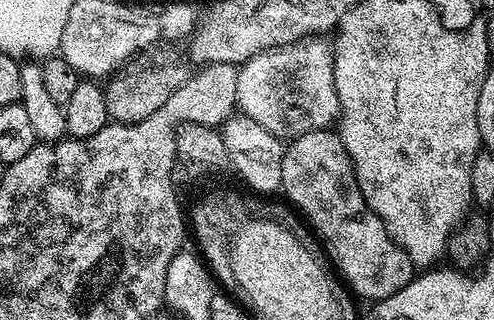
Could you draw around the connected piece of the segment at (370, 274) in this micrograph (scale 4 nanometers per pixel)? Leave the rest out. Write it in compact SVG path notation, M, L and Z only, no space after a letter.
M324 129L310 131L295 136L286 144L281 161L282 194L287 194L291 203L299 206L299 211L311 222L311 227L323 238L323 247L331 258L333 266L339 270L339 275L363 299L378 301L385 297L393 297L416 274L417 268L410 257L391 240L391 235L385 229L381 217L369 209L361 189L357 185L355 170L351 164L349 153L334 130Z

